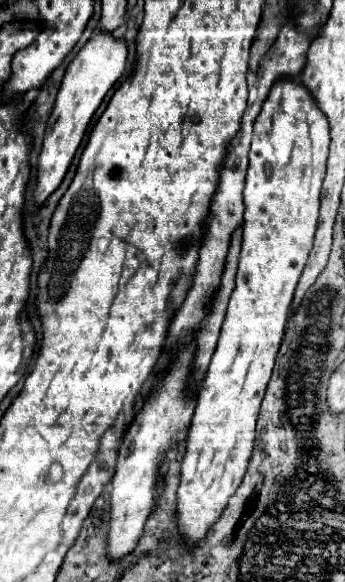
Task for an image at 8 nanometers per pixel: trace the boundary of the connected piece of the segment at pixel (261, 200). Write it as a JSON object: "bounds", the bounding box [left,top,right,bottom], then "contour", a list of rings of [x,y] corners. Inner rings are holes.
{"bounds":[177,78,329,544],"contour":[[[279,78],[265,104],[261,114],[255,120],[255,128],[253,128],[253,142],[251,142],[251,152],[249,152],[249,170],[247,170],[247,180],[245,180],[245,190],[243,190],[243,200],[245,200],[245,220],[243,220],[243,244],[241,244],[241,254],[239,254],[239,268],[237,268],[237,278],[235,278],[235,290],[231,292],[229,298],[229,306],[227,306],[227,314],[221,326],[221,336],[219,336],[219,344],[213,352],[209,370],[201,382],[199,388],[199,400],[197,400],[197,408],[193,414],[193,422],[191,428],[187,432],[187,452],[181,464],[181,484],[179,484],[179,492],[177,492],[177,524],[181,534],[185,536],[185,540],[189,544],[193,544],[195,540],[199,542],[207,530],[211,528],[211,524],[221,516],[223,508],[227,506],[229,496],[237,490],[237,486],[243,480],[243,474],[247,470],[247,462],[251,458],[251,450],[253,450],[253,442],[255,442],[255,420],[259,414],[259,406],[267,388],[267,382],[271,378],[271,370],[275,364],[275,356],[279,352],[281,346],[281,338],[283,338],[283,330],[287,324],[287,316],[289,316],[289,308],[293,302],[293,294],[295,294],[295,286],[299,282],[299,276],[303,272],[305,260],[309,256],[311,244],[313,244],[313,236],[315,236],[315,224],[319,218],[319,194],[321,194],[321,182],[325,178],[325,162],[327,162],[327,154],[329,154],[329,122],[325,120],[325,114],[321,112],[321,108],[317,108],[317,104],[313,104],[313,96],[309,96],[309,92],[305,92],[305,86],[299,80],[293,78]]]}

